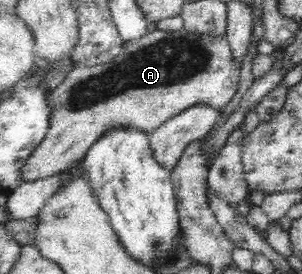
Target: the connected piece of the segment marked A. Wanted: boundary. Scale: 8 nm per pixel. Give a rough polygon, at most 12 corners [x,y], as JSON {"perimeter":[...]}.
{"perimeter":[[157,29],[48,94],[31,183],[73,168],[109,128],[149,135],[219,111],[241,66],[226,36]]}

